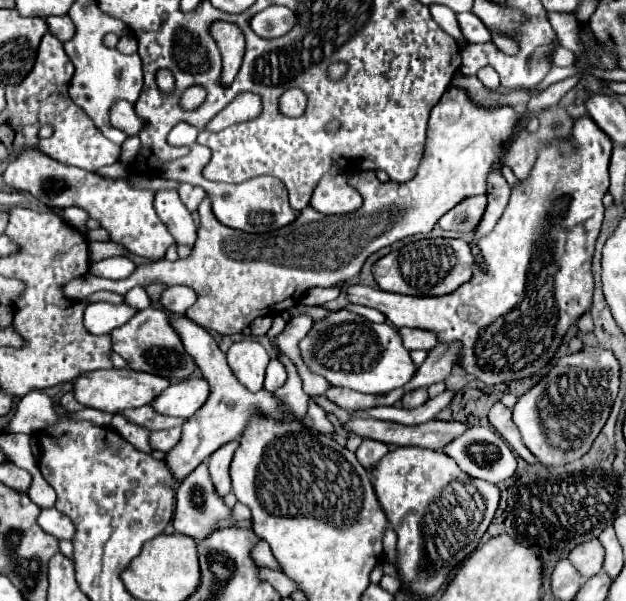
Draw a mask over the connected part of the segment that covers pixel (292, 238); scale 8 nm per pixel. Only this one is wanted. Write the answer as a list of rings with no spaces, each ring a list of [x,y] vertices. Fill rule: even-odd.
[[[451,86],[431,110],[425,156],[409,182],[379,182],[375,172],[357,172],[349,178],[349,184],[363,196],[359,210],[341,214],[331,222],[319,222],[317,210],[307,206],[299,212],[299,218],[285,228],[267,234],[245,234],[223,226],[211,210],[209,196],[205,196],[197,208],[201,226],[189,258],[139,266],[133,276],[125,280],[85,274],[77,280],[69,280],[61,290],[67,298],[81,300],[99,290],[111,290],[123,296],[133,286],[147,286],[151,282],[165,282],[167,286],[183,284],[197,292],[197,302],[187,310],[189,318],[219,334],[239,334],[257,316],[283,312],[299,304],[303,294],[315,286],[329,288],[355,278],[367,256],[383,246],[405,236],[431,232],[437,220],[461,200],[485,194],[487,176],[493,170],[499,172],[503,166],[509,166],[519,180],[529,178],[539,150],[553,142],[557,134],[561,134],[561,140],[567,140],[573,128],[573,118],[563,106],[543,110],[539,120],[541,128],[529,132],[525,126],[521,128],[521,114],[513,106],[479,106],[463,88]],[[553,122],[559,122],[561,128],[553,130]]]

